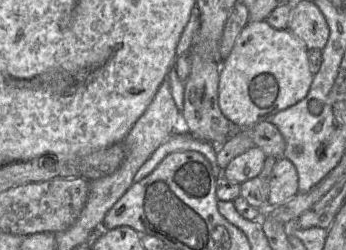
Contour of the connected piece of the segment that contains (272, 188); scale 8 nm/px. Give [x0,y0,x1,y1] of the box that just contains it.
[268,158,298,208]

